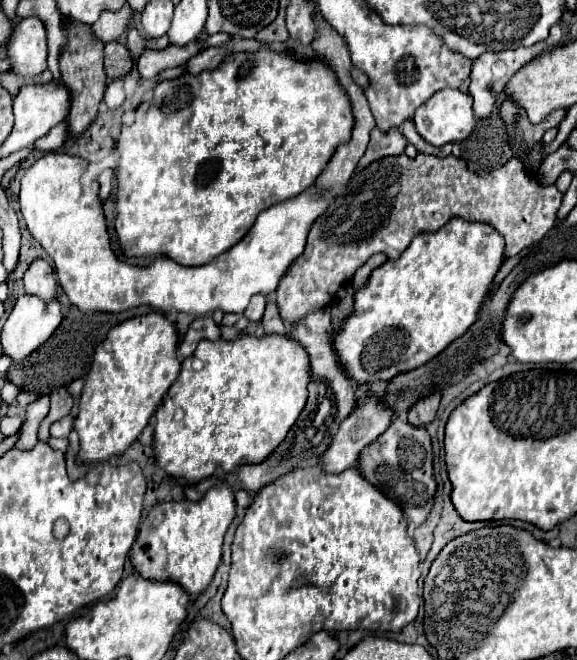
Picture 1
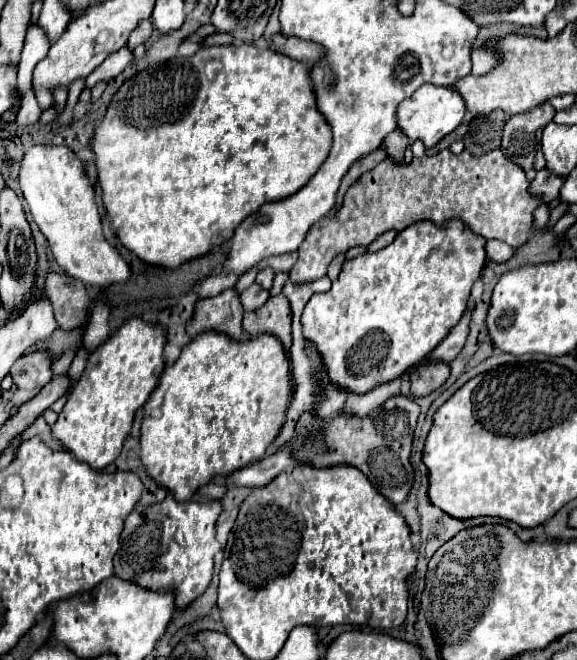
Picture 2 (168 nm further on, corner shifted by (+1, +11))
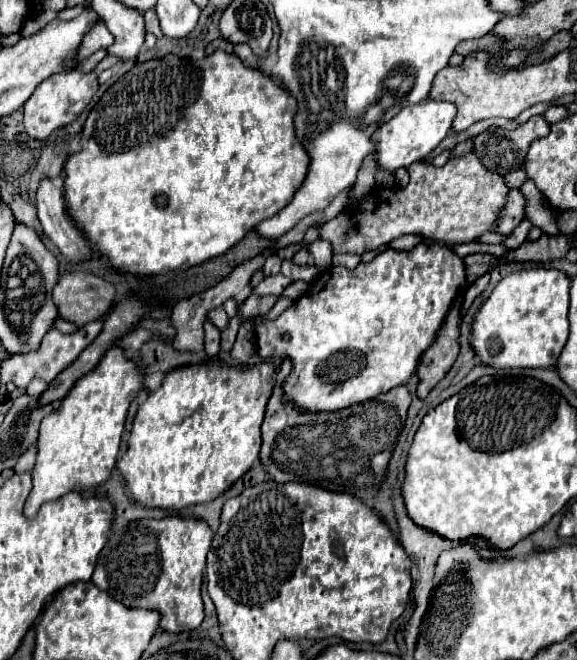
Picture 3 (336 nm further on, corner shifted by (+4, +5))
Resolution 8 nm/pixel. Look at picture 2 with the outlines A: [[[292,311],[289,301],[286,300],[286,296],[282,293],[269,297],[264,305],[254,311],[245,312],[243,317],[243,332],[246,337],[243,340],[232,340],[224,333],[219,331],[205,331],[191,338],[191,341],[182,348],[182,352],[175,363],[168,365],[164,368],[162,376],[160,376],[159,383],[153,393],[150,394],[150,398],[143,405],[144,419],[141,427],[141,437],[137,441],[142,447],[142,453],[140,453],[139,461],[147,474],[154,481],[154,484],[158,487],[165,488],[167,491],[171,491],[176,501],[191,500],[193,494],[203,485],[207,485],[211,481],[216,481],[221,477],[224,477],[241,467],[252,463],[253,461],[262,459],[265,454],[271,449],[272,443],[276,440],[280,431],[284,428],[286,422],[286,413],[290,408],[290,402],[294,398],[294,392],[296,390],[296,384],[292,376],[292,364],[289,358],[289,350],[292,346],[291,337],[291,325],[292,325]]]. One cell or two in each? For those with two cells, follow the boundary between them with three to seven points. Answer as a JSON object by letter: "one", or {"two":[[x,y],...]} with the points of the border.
{"A":{"two":[[246,336],[271,332],[281,341],[284,349],[288,352]]}}

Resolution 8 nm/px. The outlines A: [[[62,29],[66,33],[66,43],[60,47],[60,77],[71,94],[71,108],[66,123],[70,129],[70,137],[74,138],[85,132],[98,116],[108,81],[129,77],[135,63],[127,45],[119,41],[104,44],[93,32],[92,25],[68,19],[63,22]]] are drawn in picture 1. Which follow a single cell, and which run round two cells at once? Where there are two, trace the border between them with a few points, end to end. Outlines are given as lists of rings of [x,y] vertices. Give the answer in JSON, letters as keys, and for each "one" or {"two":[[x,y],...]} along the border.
{"A":{"two":[[104,44],[103,66],[108,80]]}}

